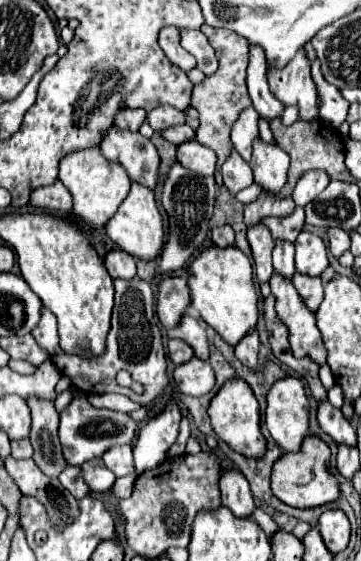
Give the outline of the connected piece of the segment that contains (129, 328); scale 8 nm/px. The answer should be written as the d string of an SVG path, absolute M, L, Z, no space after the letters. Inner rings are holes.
M115 280L115 306L113 306L113 318L111 318L111 330L105 340L105 352L95 358L83 358L75 354L67 354L59 346L59 334L57 334L57 320L53 318L49 308L41 308L41 320L33 328L33 336L41 348L49 352L51 362L55 368L65 374L71 380L71 386L79 392L91 396L91 394L107 394L117 392L129 396L133 402L141 406L149 406L169 384L167 378L167 358L165 348L161 342L161 330L159 330L159 318L155 312L155 296L153 288L145 280ZM127 370L131 378L145 386L143 394L135 394L131 388L121 388L117 384L117 372Z

